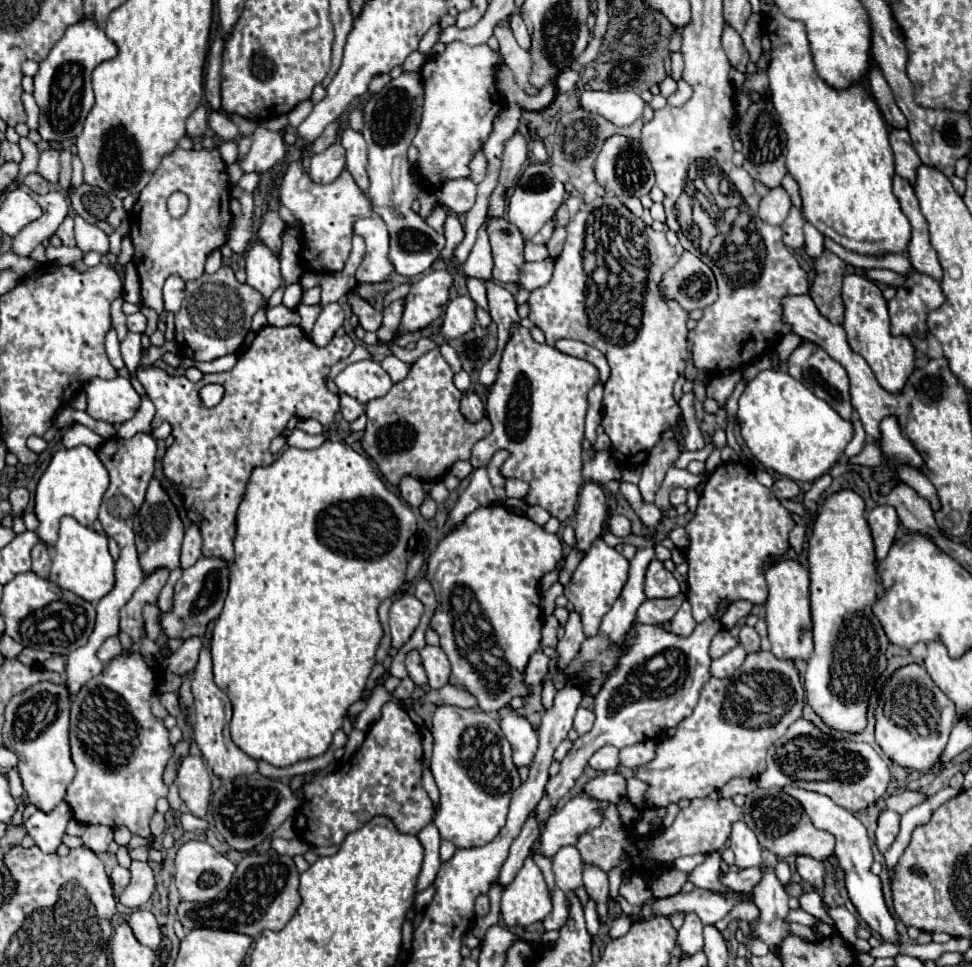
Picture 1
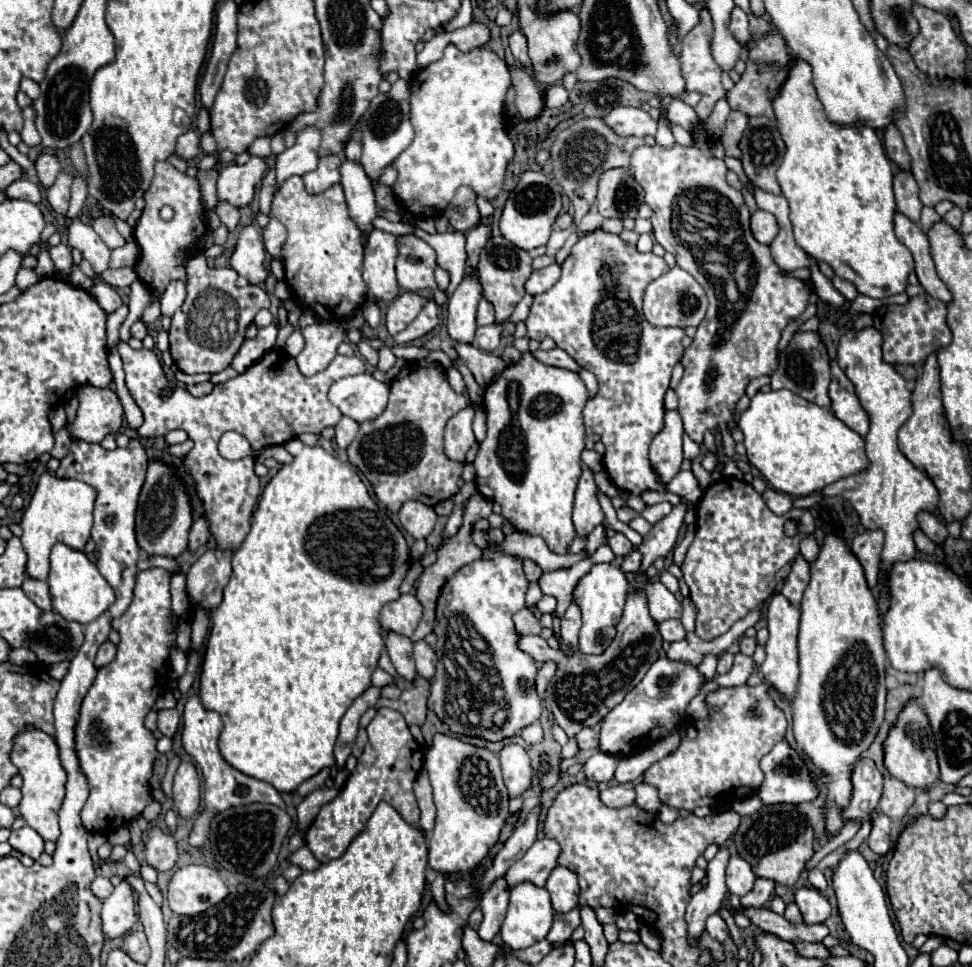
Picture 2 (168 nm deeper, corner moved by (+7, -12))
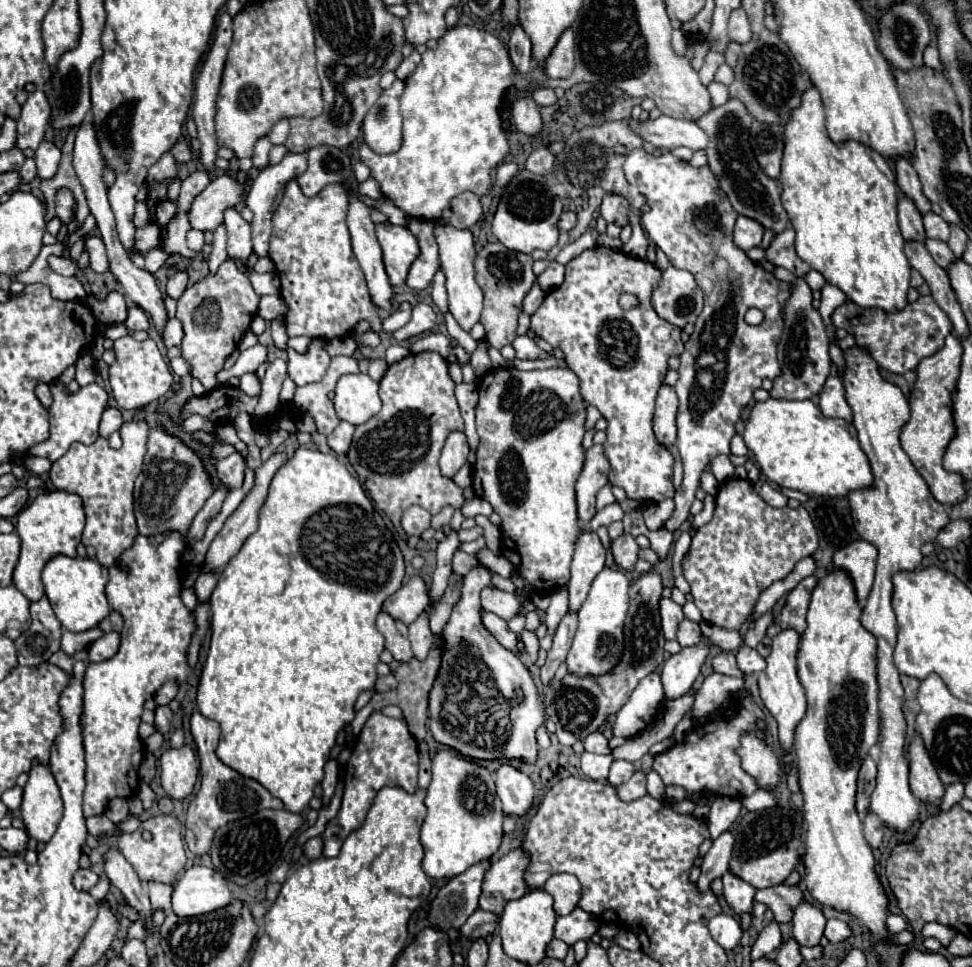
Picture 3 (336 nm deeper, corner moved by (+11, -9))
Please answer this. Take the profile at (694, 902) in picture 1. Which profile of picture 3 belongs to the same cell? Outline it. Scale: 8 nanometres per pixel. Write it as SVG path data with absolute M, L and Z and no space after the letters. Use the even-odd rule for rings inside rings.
M721 913L721 915L713 917L709 921L709 933L727 951L737 947L737 943L741 941L739 921L735 921L735 917L731 917L731 915L723 915Z

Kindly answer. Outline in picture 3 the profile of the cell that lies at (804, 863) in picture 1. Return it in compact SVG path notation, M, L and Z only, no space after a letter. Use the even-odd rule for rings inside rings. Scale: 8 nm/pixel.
M801 903L793 915L793 937L801 947L819 945L825 929L825 915L813 903Z

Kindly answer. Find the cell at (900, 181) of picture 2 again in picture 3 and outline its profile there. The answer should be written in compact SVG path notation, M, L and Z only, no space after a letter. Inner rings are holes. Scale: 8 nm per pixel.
M909 197L899 199L899 227L905 237L905 241L921 241L925 243L925 227L923 227L923 217L917 213L917 207Z

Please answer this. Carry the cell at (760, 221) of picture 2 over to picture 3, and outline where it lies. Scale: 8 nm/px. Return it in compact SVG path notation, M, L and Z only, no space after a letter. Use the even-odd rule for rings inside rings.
M737 217L735 229L733 229L733 241L739 249L749 251L757 247L761 243L761 237L763 237L763 227L757 221L749 217Z

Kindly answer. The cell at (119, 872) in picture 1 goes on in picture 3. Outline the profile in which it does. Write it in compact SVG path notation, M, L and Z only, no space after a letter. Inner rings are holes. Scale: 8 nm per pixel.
M79 869L73 877L73 885L79 891L89 891L97 881L99 881L99 877L91 869Z

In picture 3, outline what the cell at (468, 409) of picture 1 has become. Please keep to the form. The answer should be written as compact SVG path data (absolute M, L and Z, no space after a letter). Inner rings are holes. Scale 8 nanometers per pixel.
M453 431L447 437L445 447L441 451L441 459L439 459L441 473L451 479L467 463L467 455L469 455L469 445L465 435L461 431Z

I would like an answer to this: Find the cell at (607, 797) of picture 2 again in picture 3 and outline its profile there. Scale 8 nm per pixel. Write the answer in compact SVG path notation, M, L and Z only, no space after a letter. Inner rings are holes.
M635 771L635 775L627 783L617 787L617 795L623 801L635 801L635 799L639 799L639 797L643 797L647 793L645 783L647 783L647 775L643 771Z

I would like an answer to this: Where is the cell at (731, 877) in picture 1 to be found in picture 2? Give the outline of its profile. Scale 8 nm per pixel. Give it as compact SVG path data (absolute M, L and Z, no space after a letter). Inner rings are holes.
M757 878L755 886L751 892L747 892L745 896L741 896L741 904L743 906L765 906L769 902L769 898L775 892L775 882L773 880L765 880L765 878Z

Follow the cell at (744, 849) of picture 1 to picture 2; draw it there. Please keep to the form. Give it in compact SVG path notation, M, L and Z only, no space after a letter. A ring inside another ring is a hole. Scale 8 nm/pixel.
M731 852L729 864L727 864L727 888L731 894L743 896L753 888L755 874L751 870L751 864L743 860L737 852Z

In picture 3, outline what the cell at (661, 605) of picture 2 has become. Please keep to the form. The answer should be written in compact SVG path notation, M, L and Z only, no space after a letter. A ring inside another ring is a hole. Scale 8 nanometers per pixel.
M661 599L661 625L665 639L675 639L679 623L685 619L683 609L673 599Z

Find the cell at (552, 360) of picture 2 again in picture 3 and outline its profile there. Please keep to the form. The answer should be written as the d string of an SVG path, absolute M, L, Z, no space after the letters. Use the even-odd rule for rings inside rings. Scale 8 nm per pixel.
M519 335L513 341L513 347L517 359L547 359L547 353L529 335Z

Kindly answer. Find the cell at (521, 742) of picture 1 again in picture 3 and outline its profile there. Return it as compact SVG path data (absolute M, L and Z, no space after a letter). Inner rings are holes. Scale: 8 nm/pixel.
M503 763L499 767L495 775L495 787L503 803L503 815L523 817L531 809L535 797L533 781L525 773L511 767L509 763Z

